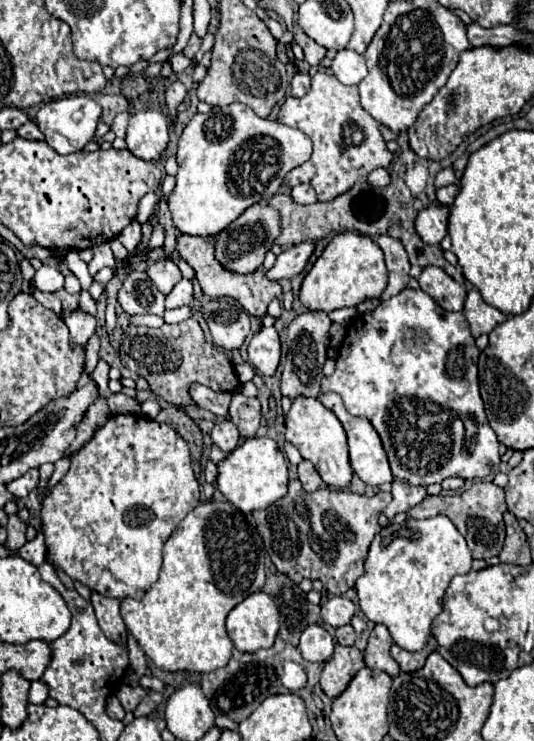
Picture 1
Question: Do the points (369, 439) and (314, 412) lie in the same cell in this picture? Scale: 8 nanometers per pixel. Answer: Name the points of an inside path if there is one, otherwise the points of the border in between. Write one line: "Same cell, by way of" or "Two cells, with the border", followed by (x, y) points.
Two cells, with the border (318, 398), (326, 409), (330, 409), (338, 417), (342, 427), (345, 429), (350, 465), (352, 465), (355, 474)

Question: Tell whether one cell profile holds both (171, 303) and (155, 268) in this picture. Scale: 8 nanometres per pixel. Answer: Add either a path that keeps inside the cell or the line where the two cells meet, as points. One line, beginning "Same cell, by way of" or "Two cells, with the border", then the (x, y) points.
Two cells, with the border (165, 296), (168, 295), (168, 293), (170, 293), (170, 291), (172, 291), (172, 289), (174, 289), (174, 287), (183, 278)

